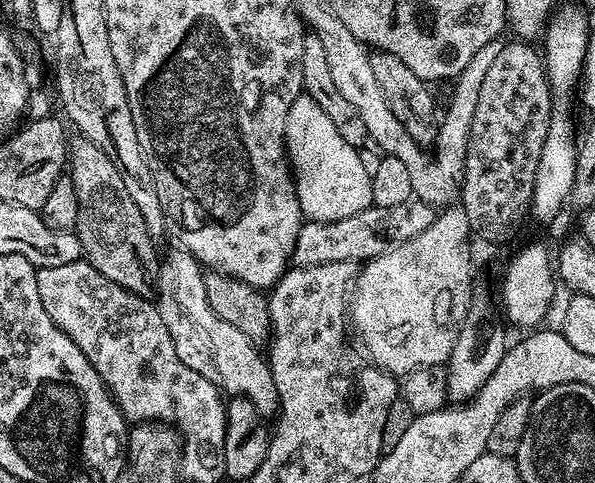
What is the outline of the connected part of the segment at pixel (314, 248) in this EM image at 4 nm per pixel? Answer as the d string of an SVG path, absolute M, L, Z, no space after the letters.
M409 200L394 204L390 208L367 206L362 212L354 212L354 216L346 216L346 220L308 220L301 225L292 244L290 262L292 266L317 266L339 262L363 264L382 256L382 252L390 252L390 248L398 248L410 242L414 236L426 232L426 228L434 224L436 216L437 211L433 207L419 200Z

